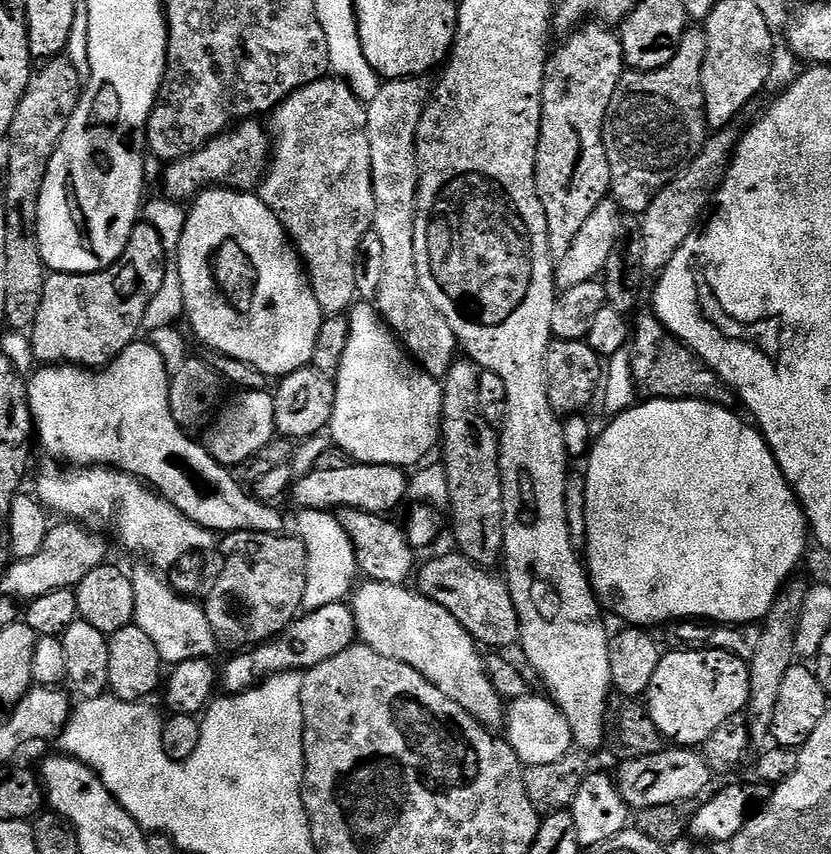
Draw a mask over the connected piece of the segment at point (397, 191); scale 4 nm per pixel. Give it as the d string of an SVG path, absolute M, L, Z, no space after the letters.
M409 78L407 80L389 80L381 83L377 96L372 100L367 101L366 107L368 109L368 137L370 138L370 162L372 163L372 181L374 182L374 206L376 207L376 213L374 214L374 231L378 234L378 239L382 241L383 251L383 264L382 270L382 286L378 290L378 294L375 298L375 305L381 316L384 317L384 323L392 329L397 340L406 349L409 356L428 372L432 377L436 379L443 379L448 375L451 370L454 361L458 356L458 341L454 330L450 330L450 322L446 322L446 318L442 318L442 314L436 307L430 302L430 298L426 298L426 290L422 290L420 285L420 279L418 278L418 266L416 265L416 259L414 258L414 226L416 225L416 192L420 189L420 171L416 165L416 131L418 130L418 122L422 118L424 113L424 106L428 102L430 95L429 85L424 85L425 81L420 78Z

